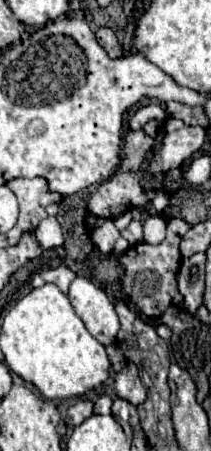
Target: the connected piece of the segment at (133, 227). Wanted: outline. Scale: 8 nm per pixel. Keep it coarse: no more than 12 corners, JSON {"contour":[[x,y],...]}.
{"contour":[[134,219],[120,231],[130,245],[142,243],[142,223]]}

